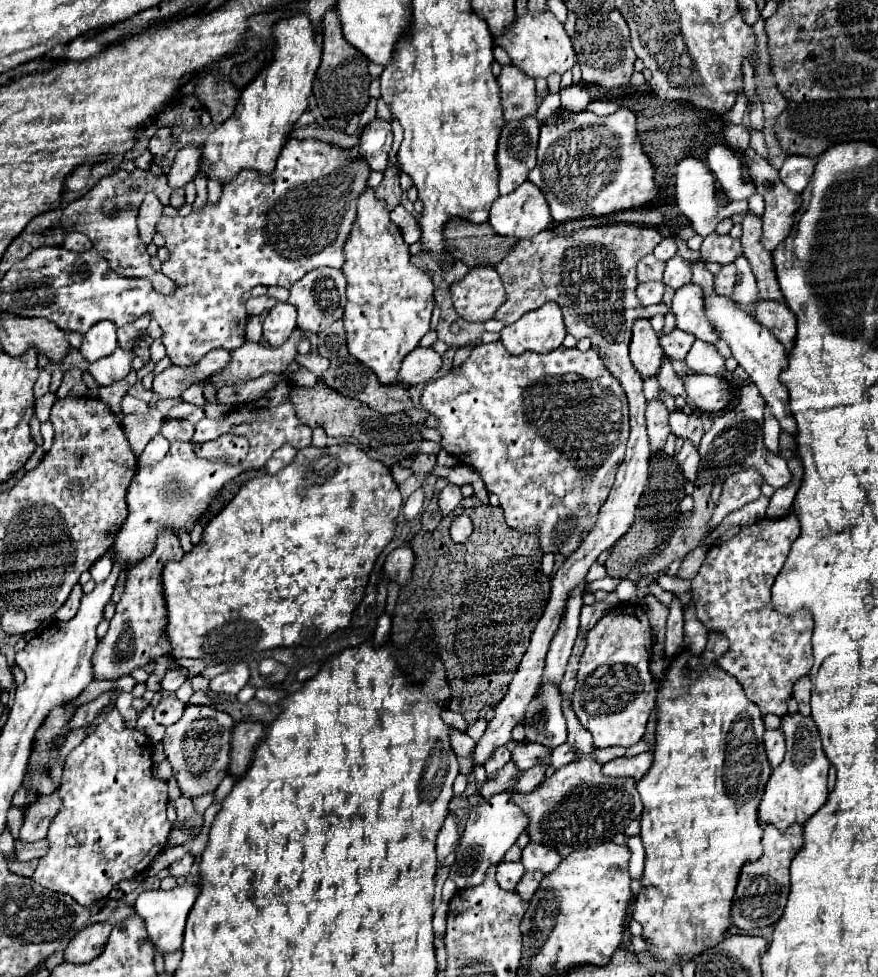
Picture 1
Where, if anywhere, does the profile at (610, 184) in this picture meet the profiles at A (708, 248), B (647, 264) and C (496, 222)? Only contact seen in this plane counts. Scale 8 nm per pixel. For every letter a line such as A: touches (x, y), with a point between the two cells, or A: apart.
A: apart
B: apart
C: touches (544, 198)

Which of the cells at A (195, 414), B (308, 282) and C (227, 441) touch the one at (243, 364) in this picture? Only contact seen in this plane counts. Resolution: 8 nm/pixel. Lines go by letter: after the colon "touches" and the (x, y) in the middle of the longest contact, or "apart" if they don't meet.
A: apart
B: touches (301, 328)
C: apart

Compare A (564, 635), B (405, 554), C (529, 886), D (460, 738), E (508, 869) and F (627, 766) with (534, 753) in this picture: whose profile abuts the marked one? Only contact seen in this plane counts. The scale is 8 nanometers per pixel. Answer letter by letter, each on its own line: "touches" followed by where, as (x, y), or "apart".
A: apart
B: apart
C: apart
D: apart
E: apart
F: apart

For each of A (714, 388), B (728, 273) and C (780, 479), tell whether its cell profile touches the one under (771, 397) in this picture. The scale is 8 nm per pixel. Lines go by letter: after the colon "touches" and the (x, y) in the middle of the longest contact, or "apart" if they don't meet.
A: apart
B: touches (716, 290)
C: touches (758, 392)

